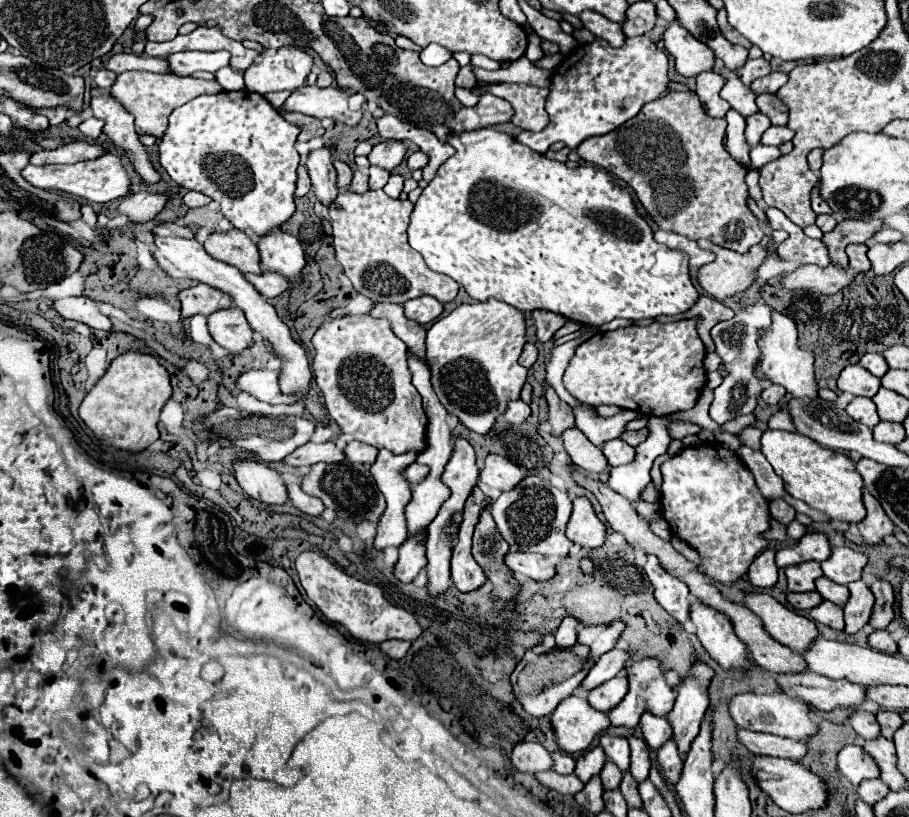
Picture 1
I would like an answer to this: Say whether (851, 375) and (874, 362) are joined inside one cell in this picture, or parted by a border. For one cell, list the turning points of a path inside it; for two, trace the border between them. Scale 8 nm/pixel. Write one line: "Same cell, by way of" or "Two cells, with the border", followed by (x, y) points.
Two cells, with the border (859, 363), (860, 366), (863, 366), (866, 370), (868, 370), (868, 372), (871, 372), (874, 376), (877, 376), (881, 379)

